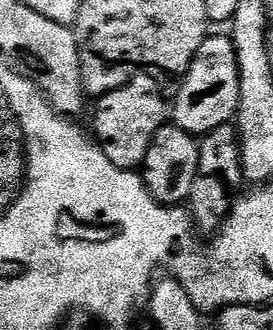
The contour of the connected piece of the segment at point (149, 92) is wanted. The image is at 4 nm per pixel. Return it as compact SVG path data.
M142 72L136 73L130 82L126 82L121 88L109 91L108 94L102 95L95 106L95 131L93 137L99 146L117 164L117 168L122 170L138 171L142 167L145 156L149 152L149 144L153 144L153 136L162 128L169 118L169 102L163 99L165 94L164 87L155 82L148 74Z

